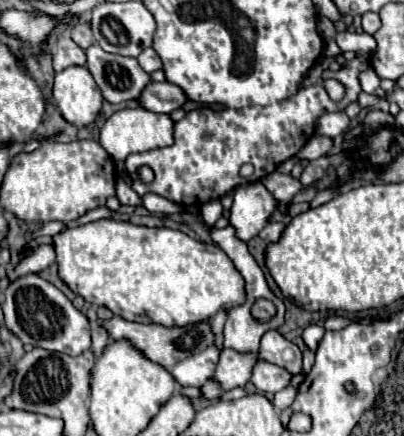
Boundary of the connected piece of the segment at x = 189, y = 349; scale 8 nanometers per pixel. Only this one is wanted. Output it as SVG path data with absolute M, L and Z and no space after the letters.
M113 317L105 323L109 337L111 339L129 339L139 351L145 353L151 361L163 365L167 371L171 371L179 361L201 353L203 349L211 347L215 343L215 333L211 329L211 321L201 321L201 323L191 323L185 327L165 327L159 323L135 323L135 321L125 321L123 317Z

